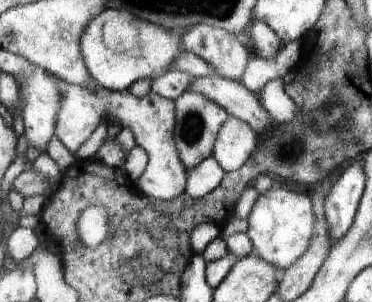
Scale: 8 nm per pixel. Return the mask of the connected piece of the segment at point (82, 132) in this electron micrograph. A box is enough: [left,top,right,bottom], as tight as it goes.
[56,80,188,200]

